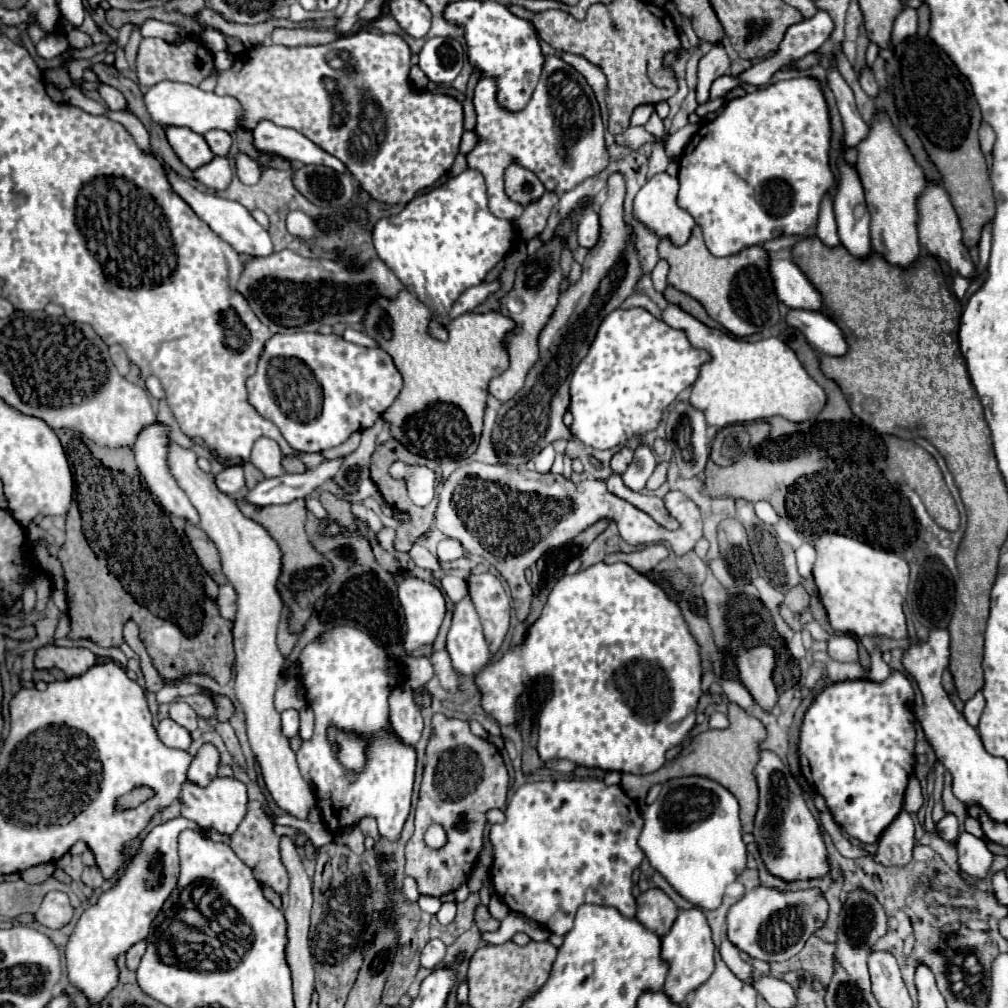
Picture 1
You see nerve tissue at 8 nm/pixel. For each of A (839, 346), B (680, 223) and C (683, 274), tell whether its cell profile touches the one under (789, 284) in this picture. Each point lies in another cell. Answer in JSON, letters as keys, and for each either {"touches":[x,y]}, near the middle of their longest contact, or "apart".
{"A":{"touches":[804,310]},"B":"apart","C":{"touches":[774,289]}}

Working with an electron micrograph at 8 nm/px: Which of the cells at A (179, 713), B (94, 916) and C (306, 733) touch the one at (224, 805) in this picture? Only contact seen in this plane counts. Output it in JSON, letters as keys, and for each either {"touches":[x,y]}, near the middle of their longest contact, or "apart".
{"A":"apart","B":{"touches":[190,820]},"C":"apart"}

